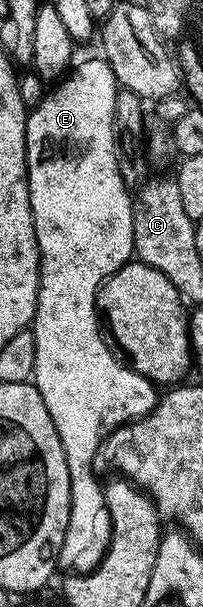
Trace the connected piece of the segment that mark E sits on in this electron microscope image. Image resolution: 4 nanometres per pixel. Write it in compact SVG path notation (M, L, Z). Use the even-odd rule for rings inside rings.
M95 55L91 61L82 61L77 65L78 62L51 88L55 88L51 93L49 90L43 96L40 104L33 106L29 110L26 118L26 181L30 184L30 206L32 207L34 226L36 227L38 258L42 264L42 268L38 271L38 306L34 312L32 322L34 338L36 339L36 365L32 383L40 391L40 399L44 399L44 407L48 407L48 415L52 415L52 423L56 427L56 435L60 435L60 443L64 447L64 459L68 463L70 514L68 515L68 529L64 535L64 543L60 547L60 555L58 556L58 569L65 571L67 574L91 573L104 559L104 555L110 546L110 516L106 506L106 491L103 482L101 480L98 482L96 474L86 473L90 469L90 464L94 461L94 456L98 453L98 448L102 445L102 440L113 435L121 425L128 425L131 421L136 421L140 417L147 417L154 410L154 406L157 405L160 396L154 382L149 381L147 377L140 375L135 369L131 369L129 365L119 361L114 356L112 350L106 346L106 339L100 328L100 314L97 308L98 291L102 288L102 282L112 276L121 265L127 264L135 256L133 243L134 201L132 200L131 190L118 170L116 151L114 150L113 115L116 107L116 95L120 88L119 83L114 77L112 67L101 56Z

